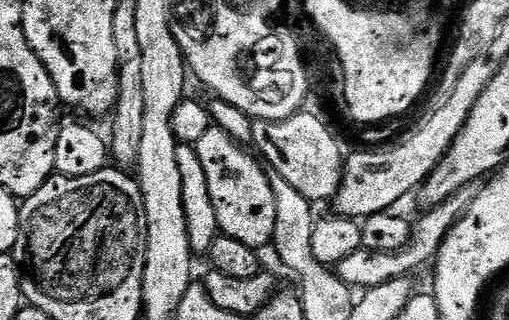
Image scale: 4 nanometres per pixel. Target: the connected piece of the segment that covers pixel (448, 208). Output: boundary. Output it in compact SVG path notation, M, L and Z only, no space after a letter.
M479 184L467 185L462 187L462 191L458 191L450 199L443 201L440 205L433 205L427 210L428 213L419 222L418 220L412 226L412 238L408 244L408 248L398 251L397 253L375 253L369 249L363 248L354 251L354 255L350 255L347 259L342 259L342 263L338 267L341 279L346 285L351 285L353 290L367 291L378 287L387 281L393 281L399 277L407 278L408 273L412 273L415 269L420 269L424 264L435 262L436 254L442 247L443 241L447 237L447 233L458 224L459 219L464 212L470 207L476 196L478 196L481 186Z

